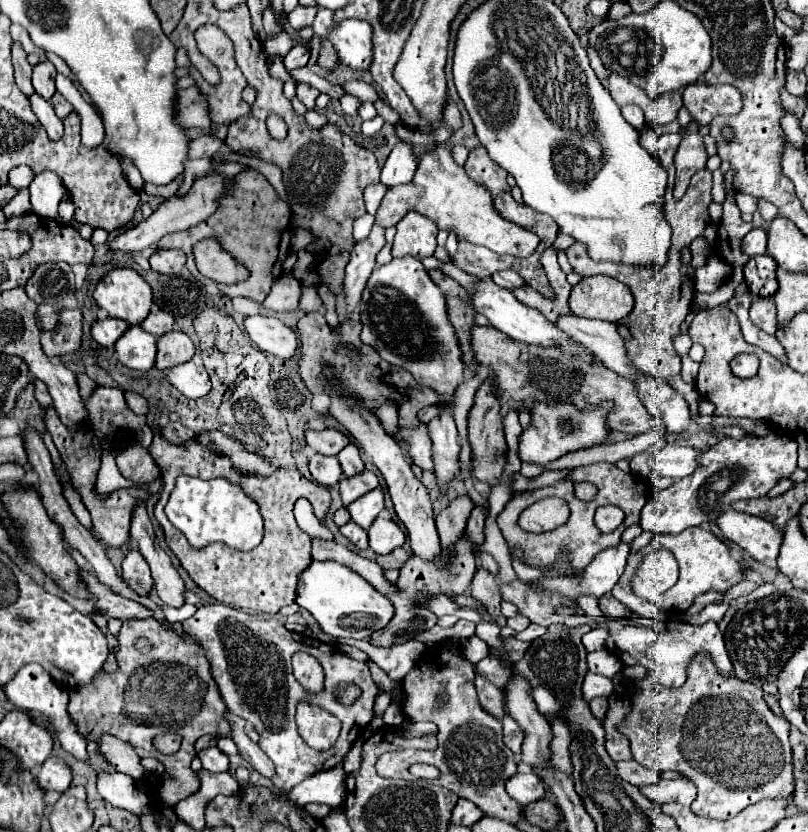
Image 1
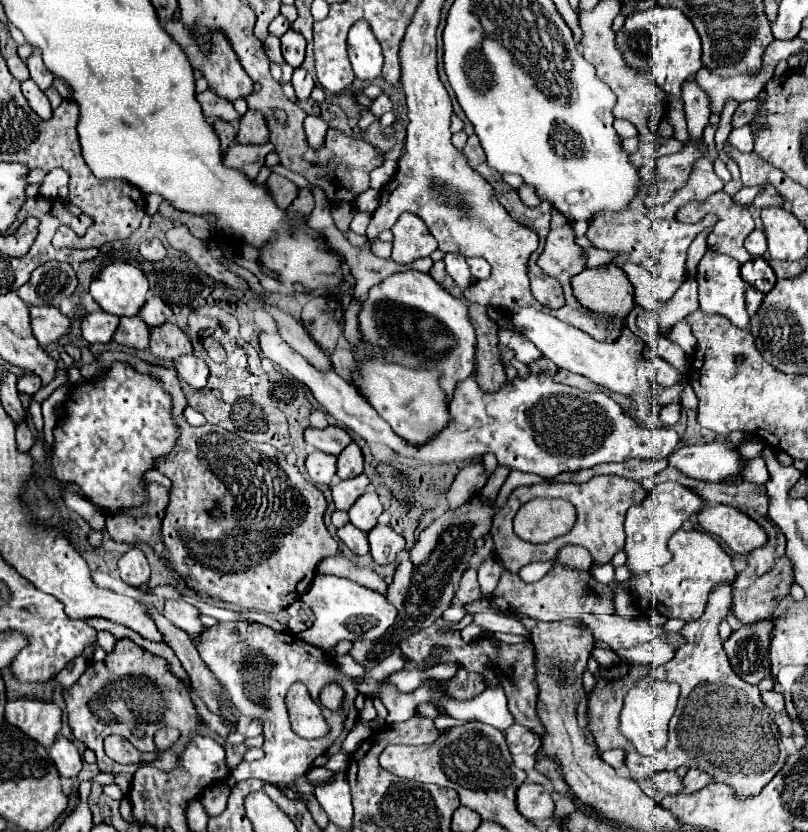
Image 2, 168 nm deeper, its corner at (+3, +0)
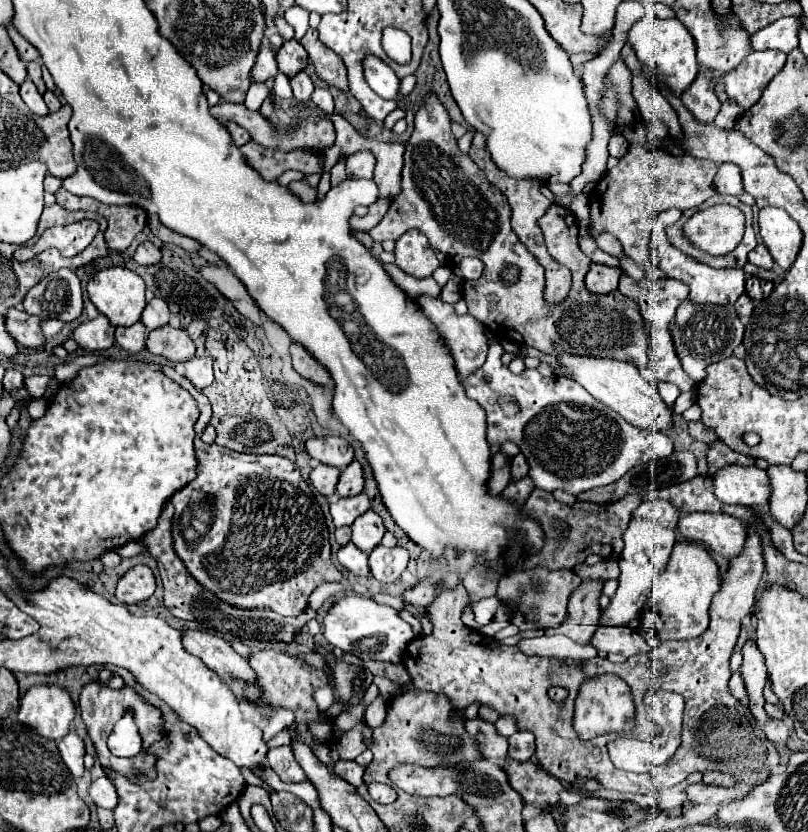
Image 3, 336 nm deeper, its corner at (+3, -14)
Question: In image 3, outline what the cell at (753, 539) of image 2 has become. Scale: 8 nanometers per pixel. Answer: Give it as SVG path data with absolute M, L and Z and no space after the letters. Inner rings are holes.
M691 512L679 514L677 530L693 542L701 542L711 552L717 552L725 558L733 558L743 550L743 542L747 538L745 524L727 514L713 512Z

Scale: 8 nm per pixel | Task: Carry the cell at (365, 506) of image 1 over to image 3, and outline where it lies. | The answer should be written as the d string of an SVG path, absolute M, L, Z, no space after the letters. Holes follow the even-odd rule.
M369 510L367 514L359 516L355 522L353 522L353 544L357 548L361 548L363 552L371 552L383 538L385 534L385 526L383 526L383 520L379 514L375 514L373 510Z

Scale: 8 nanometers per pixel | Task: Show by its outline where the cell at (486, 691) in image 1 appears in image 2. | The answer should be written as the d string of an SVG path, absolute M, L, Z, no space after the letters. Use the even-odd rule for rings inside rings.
M461 668L455 678L449 682L449 696L455 700L471 700L487 688L485 678L477 672L469 672Z

